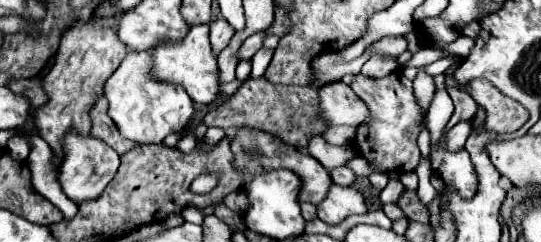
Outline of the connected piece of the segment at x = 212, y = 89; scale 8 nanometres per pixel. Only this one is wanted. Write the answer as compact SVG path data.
M198 24L192 26L188 36L176 44L158 44L152 50L154 58L154 70L152 76L158 80L168 80L174 84L184 84L188 94L196 104L210 106L216 104L216 100L222 96L220 94L220 72L218 72L218 62L212 52L212 44L208 40L208 24Z

